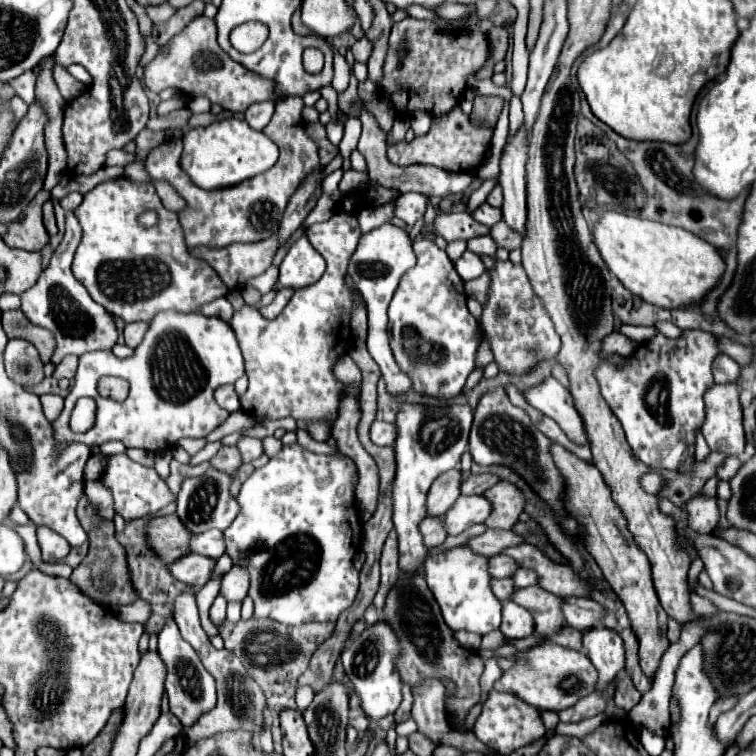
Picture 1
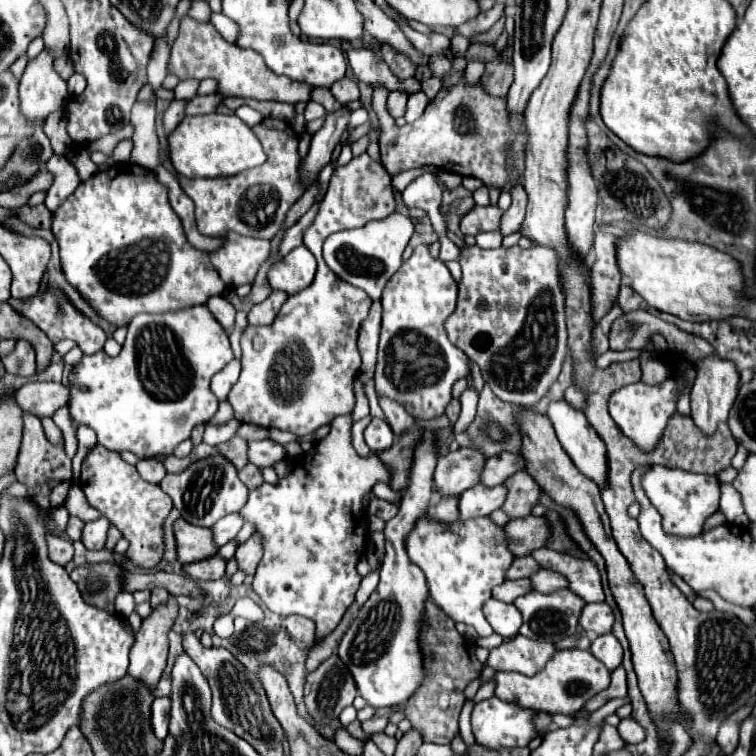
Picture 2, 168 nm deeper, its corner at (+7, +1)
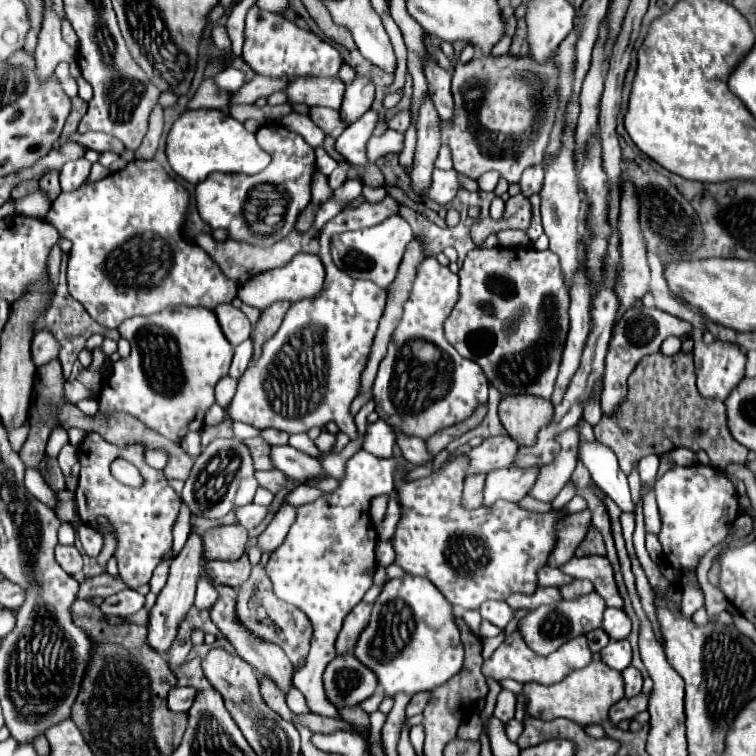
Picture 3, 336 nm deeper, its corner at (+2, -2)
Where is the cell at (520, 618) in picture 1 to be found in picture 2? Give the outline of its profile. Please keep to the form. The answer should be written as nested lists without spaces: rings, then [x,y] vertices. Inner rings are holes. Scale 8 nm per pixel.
[[[489,599],[483,605],[483,613],[489,621],[489,625],[493,627],[495,633],[499,633],[505,639],[511,639],[519,633],[521,627],[521,613],[515,609],[515,605],[511,603],[503,603],[497,599]]]

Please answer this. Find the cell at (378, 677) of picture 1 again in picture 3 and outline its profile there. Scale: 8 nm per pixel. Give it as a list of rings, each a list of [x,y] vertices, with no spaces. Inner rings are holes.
[[[412,574],[384,584],[372,606],[370,622],[358,636],[352,654],[376,674],[378,684],[390,698],[398,692],[414,696],[442,686],[460,672],[464,660],[452,606],[428,578]]]

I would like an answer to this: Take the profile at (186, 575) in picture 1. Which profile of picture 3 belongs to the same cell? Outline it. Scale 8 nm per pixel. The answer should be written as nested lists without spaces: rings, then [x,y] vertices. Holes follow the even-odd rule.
[[[240,556],[238,560],[230,562],[208,562],[204,570],[216,584],[224,584],[230,588],[238,588],[250,576],[250,562],[248,556]]]

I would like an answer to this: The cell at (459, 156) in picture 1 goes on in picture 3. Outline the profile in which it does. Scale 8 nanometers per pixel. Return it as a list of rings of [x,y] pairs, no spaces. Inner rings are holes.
[[[482,56],[474,58],[468,64],[458,62],[452,74],[452,96],[454,96],[454,118],[450,122],[440,120],[442,126],[442,144],[448,146],[454,170],[476,180],[488,170],[500,174],[500,178],[508,180],[508,184],[518,184],[522,172],[530,166],[542,164],[544,150],[550,138],[550,128],[554,122],[554,68],[550,68],[550,60],[538,68],[530,64],[530,60],[518,56]]]

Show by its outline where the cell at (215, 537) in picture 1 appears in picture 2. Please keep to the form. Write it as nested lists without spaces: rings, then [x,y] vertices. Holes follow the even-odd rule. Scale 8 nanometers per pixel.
[[[229,513],[225,517],[221,517],[215,525],[213,525],[213,535],[215,535],[215,543],[221,547],[227,541],[235,539],[235,535],[239,533],[239,529],[243,527],[245,519],[241,519],[241,513]]]

